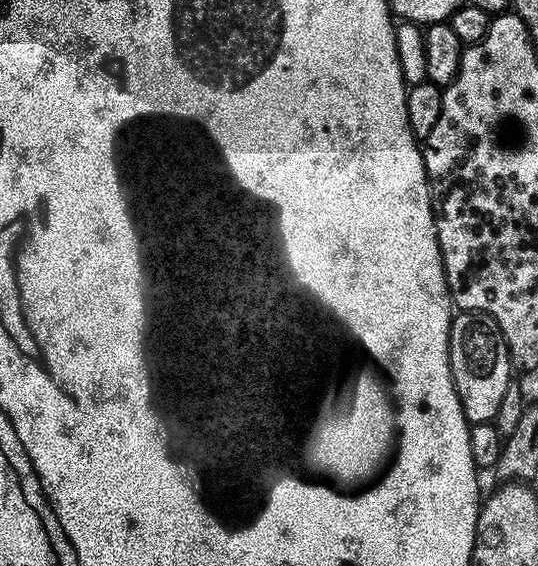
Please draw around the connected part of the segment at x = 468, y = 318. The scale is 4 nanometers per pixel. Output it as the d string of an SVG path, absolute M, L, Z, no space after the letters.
M457 311L448 335L448 357L454 390L469 425L495 421L498 406L502 406L502 398L506 398L506 390L514 384L512 359L495 318L484 312Z

